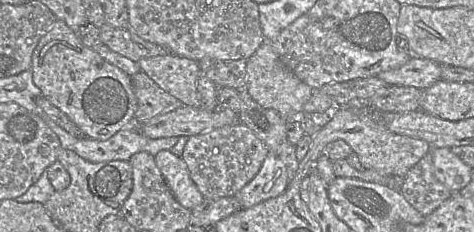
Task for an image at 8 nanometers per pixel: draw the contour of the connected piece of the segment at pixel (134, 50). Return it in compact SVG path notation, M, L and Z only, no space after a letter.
M105 23L100 27L100 38L102 44L134 62L171 54L166 48L139 37L130 26L115 28Z

